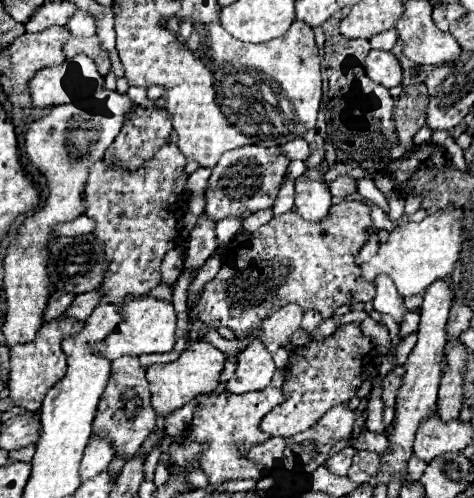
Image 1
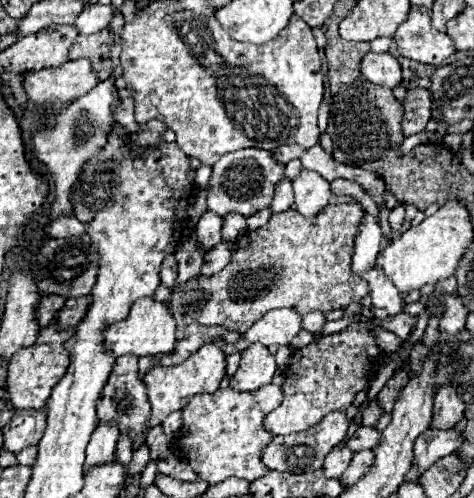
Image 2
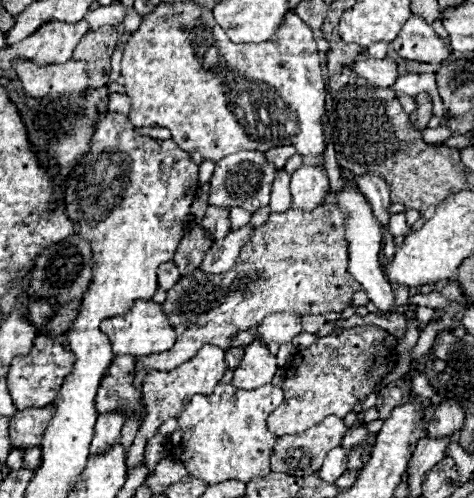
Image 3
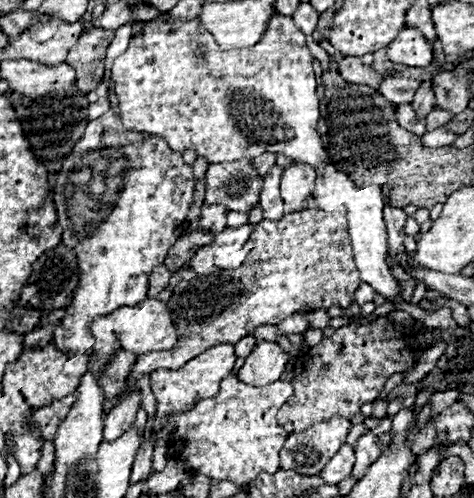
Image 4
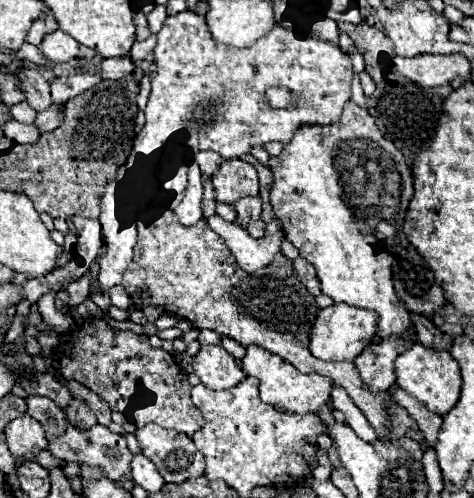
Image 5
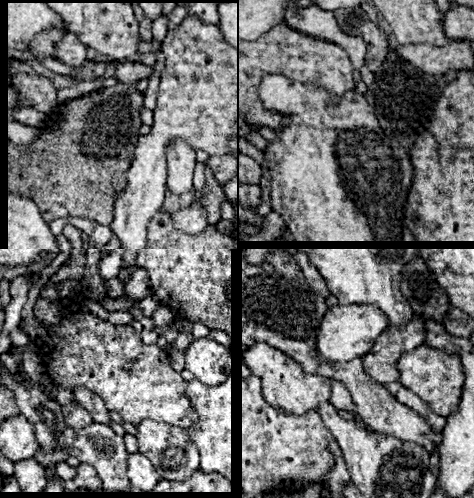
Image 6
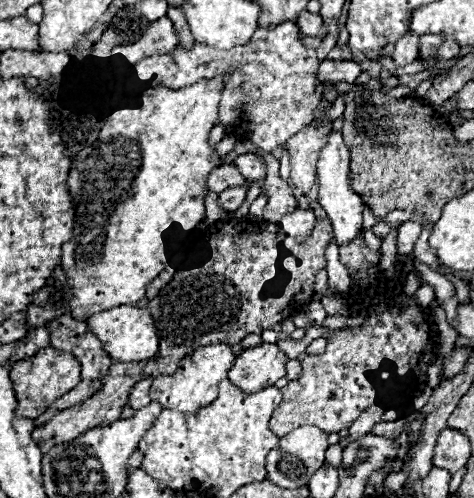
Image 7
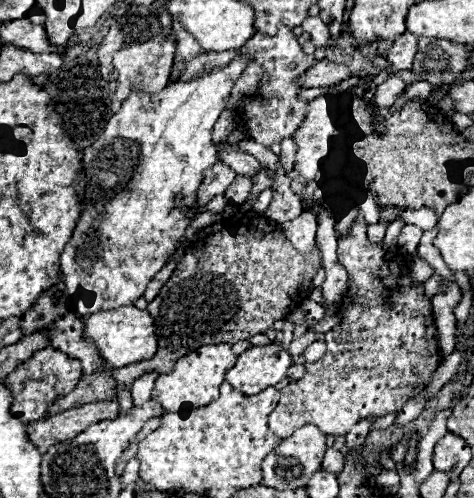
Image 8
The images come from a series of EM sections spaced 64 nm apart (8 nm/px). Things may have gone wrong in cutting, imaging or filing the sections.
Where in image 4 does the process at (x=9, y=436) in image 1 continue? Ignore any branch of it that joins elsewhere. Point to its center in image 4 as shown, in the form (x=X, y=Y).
(x=47, y=418)

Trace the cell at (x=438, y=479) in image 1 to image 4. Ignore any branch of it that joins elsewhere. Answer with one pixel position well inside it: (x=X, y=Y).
(x=448, y=478)

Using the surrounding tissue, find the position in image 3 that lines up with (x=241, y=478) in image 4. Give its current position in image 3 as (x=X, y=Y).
(x=233, y=482)

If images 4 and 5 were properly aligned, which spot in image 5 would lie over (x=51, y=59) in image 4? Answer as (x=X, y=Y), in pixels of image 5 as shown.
(x=414, y=55)

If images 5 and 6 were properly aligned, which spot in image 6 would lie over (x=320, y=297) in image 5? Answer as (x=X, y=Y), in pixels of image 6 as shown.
(x=324, y=296)

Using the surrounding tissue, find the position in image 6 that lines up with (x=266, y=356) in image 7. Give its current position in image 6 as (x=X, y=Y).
(x=201, y=350)

